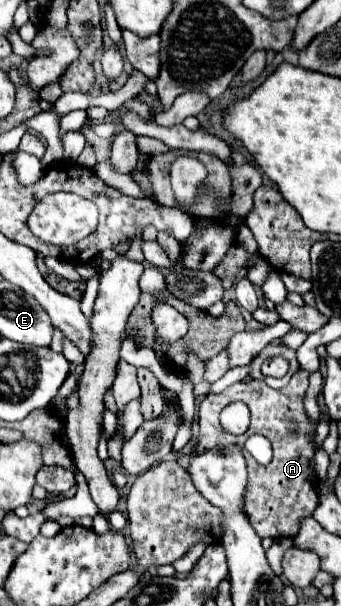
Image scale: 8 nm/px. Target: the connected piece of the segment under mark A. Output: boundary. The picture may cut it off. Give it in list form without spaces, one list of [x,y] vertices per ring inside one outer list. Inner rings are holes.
[[[298,368],[298,372],[290,378],[288,386],[274,390],[266,386],[262,380],[250,380],[250,382],[236,382],[230,388],[226,388],[220,394],[208,394],[200,402],[200,440],[196,446],[192,446],[190,452],[178,454],[178,464],[188,468],[190,458],[194,454],[202,454],[202,450],[214,450],[228,444],[240,444],[252,436],[252,434],[264,434],[274,448],[274,458],[268,466],[258,464],[252,456],[246,454],[246,466],[248,466],[248,486],[244,492],[244,510],[246,518],[256,530],[260,538],[294,538],[298,534],[298,522],[306,516],[312,516],[312,510],[318,504],[316,484],[316,462],[314,462],[314,424],[308,418],[304,410],[304,396],[308,390],[308,372],[304,368]],[[242,400],[252,414],[250,426],[244,434],[234,436],[226,430],[222,430],[218,414],[222,408],[226,408],[230,402]],[[294,426],[294,430],[290,430]]]

